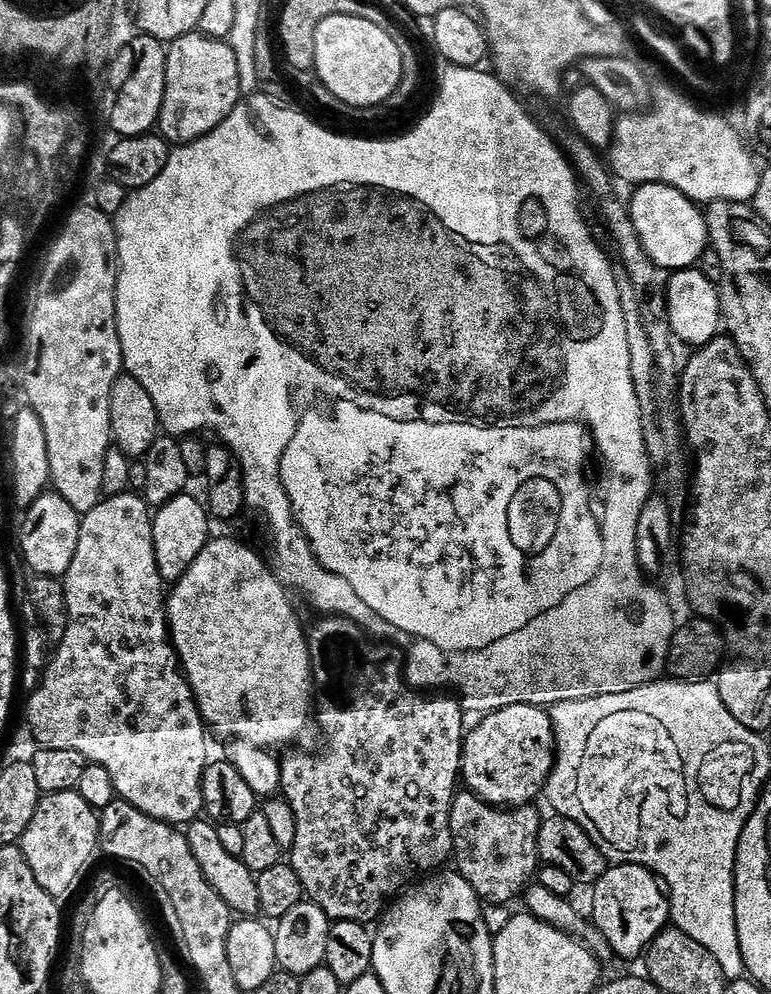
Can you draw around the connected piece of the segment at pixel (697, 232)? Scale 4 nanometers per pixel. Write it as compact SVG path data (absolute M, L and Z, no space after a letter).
M641 184L635 189L630 211L638 238L646 242L645 248L650 248L648 256L661 270L679 270L701 263L700 255L706 252L709 241L704 213L696 201L668 184Z

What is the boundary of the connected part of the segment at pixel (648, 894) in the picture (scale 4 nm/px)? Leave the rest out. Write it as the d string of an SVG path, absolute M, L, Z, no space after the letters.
M640 864L611 865L593 884L591 892L591 925L619 959L641 957L659 937L658 932L669 925L671 903L653 873Z

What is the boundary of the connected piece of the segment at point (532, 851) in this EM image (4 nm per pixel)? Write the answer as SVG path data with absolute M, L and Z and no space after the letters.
M472 792L457 793L452 803L449 820L450 838L453 840L451 861L455 862L456 873L468 885L472 886L483 905L502 906L516 899L533 883L537 866L540 866L537 850L537 836L543 824L542 815L535 805L515 805L511 808L495 808L481 800Z

